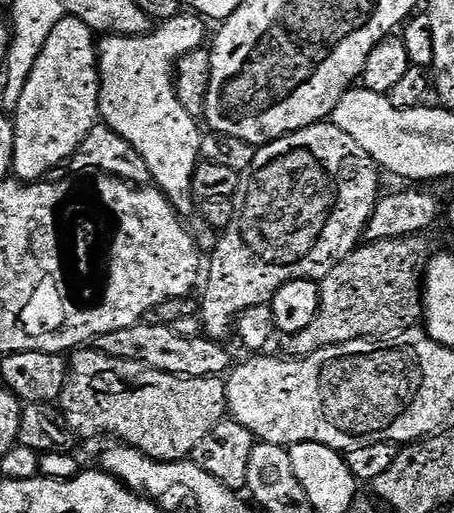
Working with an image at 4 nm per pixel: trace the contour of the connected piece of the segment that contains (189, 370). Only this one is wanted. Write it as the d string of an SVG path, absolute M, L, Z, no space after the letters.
M142 322L132 324L123 330L111 330L111 334L103 334L95 341L96 351L107 354L111 358L123 358L131 362L139 362L148 368L154 368L176 376L203 378L204 376L224 377L230 371L229 352L224 343L209 339L204 334L184 336L176 327L168 324Z

